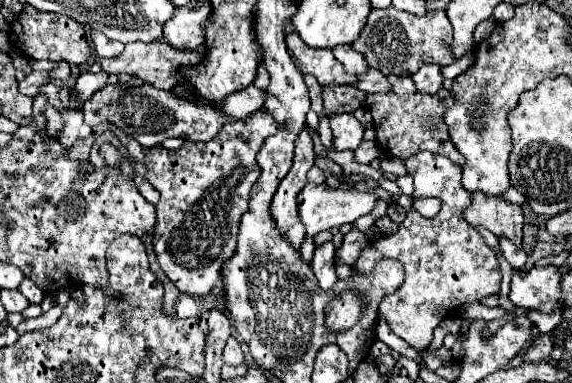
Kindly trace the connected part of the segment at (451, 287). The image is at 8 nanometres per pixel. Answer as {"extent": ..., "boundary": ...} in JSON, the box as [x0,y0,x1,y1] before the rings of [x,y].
{"extent":[355,152,501,352],"boundary":[[[419,152],[417,156],[411,156],[405,160],[405,166],[415,178],[413,198],[439,198],[441,210],[433,218],[423,218],[419,212],[411,210],[397,234],[381,236],[367,244],[355,268],[361,268],[361,272],[371,272],[373,264],[377,264],[381,256],[395,258],[403,264],[405,284],[381,302],[379,314],[387,320],[395,336],[423,352],[431,344],[435,326],[449,312],[467,302],[481,302],[499,292],[501,270],[495,252],[463,218],[463,210],[469,206],[471,192],[467,192],[461,184],[461,168],[431,152]]]}

